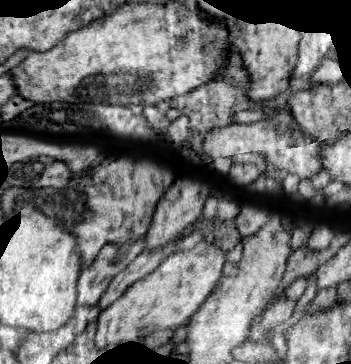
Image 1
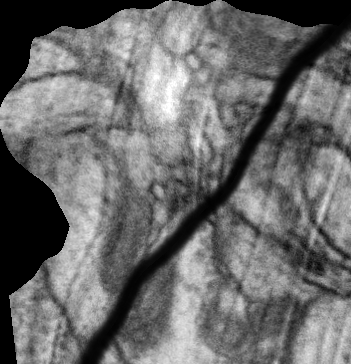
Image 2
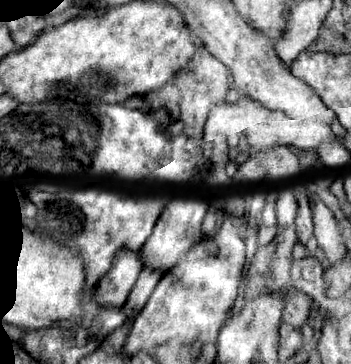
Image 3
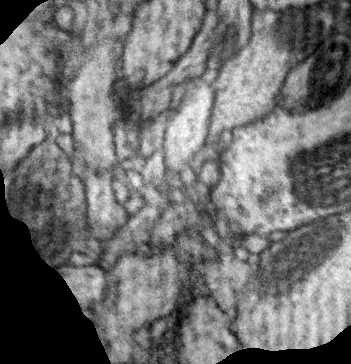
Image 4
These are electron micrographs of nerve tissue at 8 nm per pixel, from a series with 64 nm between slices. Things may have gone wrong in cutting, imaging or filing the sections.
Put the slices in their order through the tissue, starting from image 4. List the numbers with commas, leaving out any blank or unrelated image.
4, 2, 1, 3

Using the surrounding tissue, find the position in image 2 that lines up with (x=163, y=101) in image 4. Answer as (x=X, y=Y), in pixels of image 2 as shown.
(x=278, y=176)

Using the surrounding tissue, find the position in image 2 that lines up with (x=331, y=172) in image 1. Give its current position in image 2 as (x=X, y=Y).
(x=183, y=53)

